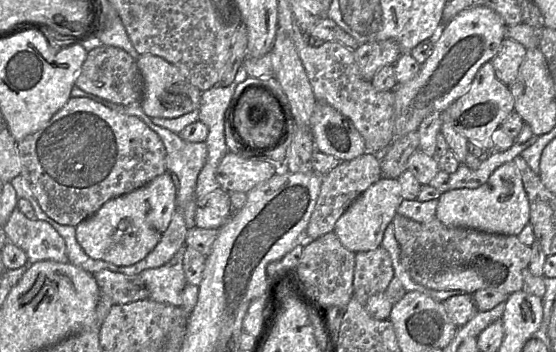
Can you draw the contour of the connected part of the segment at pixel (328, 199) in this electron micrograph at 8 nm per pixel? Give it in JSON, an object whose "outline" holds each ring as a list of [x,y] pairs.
{"outline":[[[365,154],[347,161],[341,161],[324,175],[315,209],[304,234],[304,240],[314,240],[328,232],[333,232],[337,220],[366,189],[382,177],[380,154]]]}

